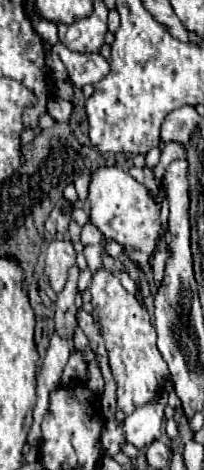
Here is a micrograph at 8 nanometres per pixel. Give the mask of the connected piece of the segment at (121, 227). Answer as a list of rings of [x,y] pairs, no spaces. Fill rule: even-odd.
[[[102,166],[92,172],[90,180],[90,192],[88,192],[88,204],[90,204],[90,222],[102,230],[106,238],[116,240],[124,246],[124,252],[140,264],[140,268],[146,268],[150,262],[150,256],[156,248],[156,240],[160,236],[160,206],[152,202],[148,190],[138,184],[126,170],[122,168],[108,168]]]

